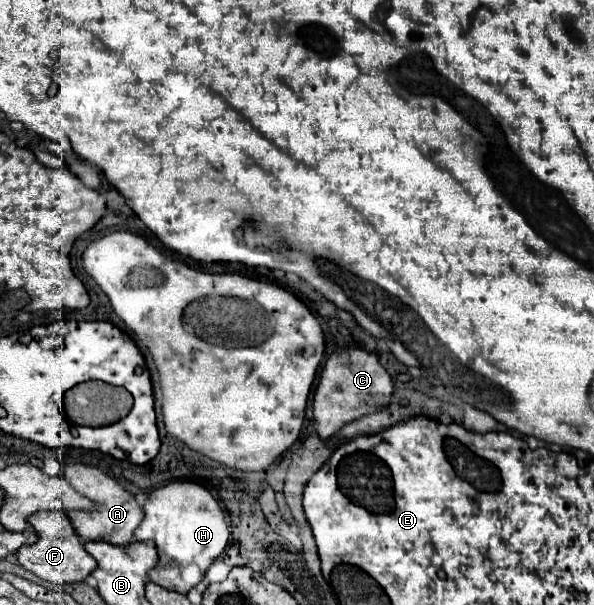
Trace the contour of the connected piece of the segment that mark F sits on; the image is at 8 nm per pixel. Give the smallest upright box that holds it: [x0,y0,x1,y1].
[17,511,97,585]

